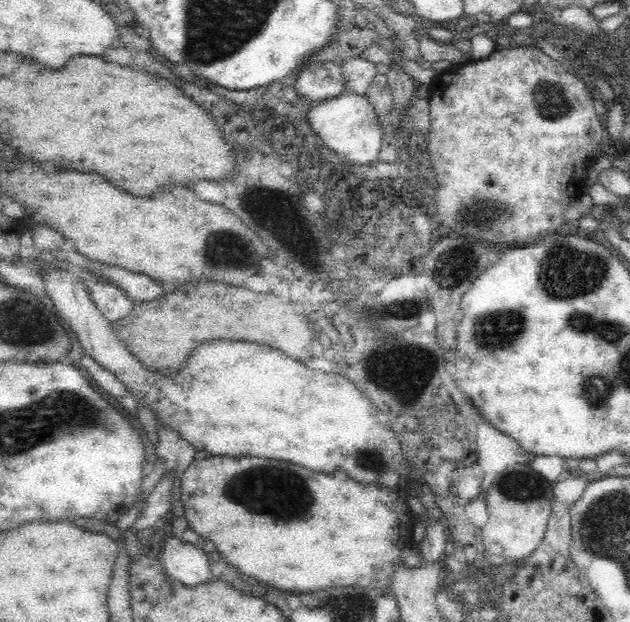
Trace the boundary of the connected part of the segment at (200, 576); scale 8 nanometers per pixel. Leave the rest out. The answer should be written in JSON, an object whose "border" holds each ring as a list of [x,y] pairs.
{"border":[[[171,533],[166,537],[158,560],[168,575],[186,587],[196,587],[210,582],[210,560],[206,552],[196,545],[178,540]]]}

